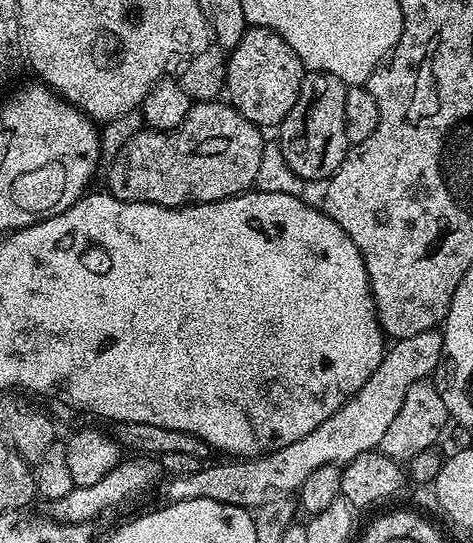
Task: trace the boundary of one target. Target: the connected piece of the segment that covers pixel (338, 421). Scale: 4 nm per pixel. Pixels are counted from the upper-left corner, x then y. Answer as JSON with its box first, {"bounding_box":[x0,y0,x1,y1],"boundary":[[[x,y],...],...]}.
{"bounding_box":[167,328,442,508],"boundary":[[[431,328],[418,332],[418,336],[395,339],[385,349],[383,360],[366,382],[342,403],[338,412],[322,420],[322,424],[318,424],[310,436],[294,440],[294,444],[286,444],[286,448],[275,450],[272,454],[262,454],[259,458],[220,460],[224,462],[216,462],[213,466],[201,465],[200,470],[193,474],[169,477],[167,501],[201,498],[218,500],[218,504],[255,508],[273,496],[299,491],[310,472],[320,465],[347,464],[367,450],[376,450],[382,436],[386,436],[386,428],[390,428],[394,416],[398,416],[398,408],[402,408],[402,400],[410,384],[423,382],[435,375],[441,357],[442,334],[439,329]]]}

